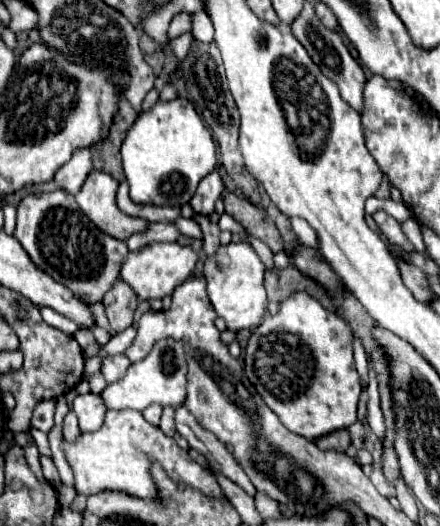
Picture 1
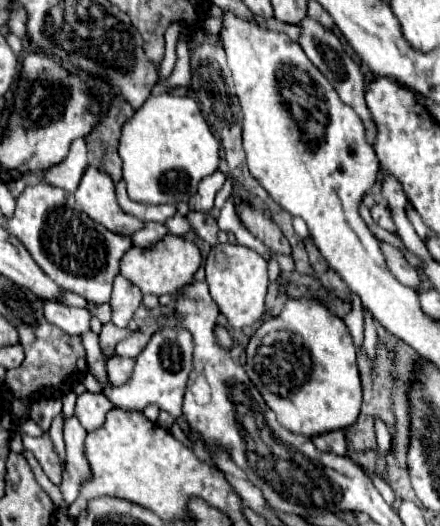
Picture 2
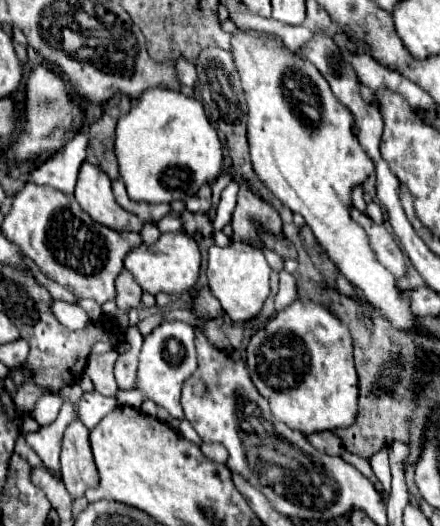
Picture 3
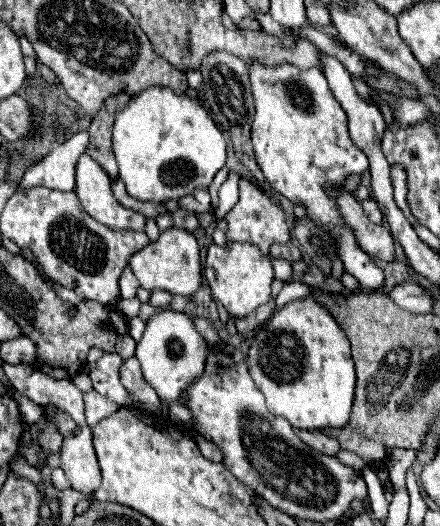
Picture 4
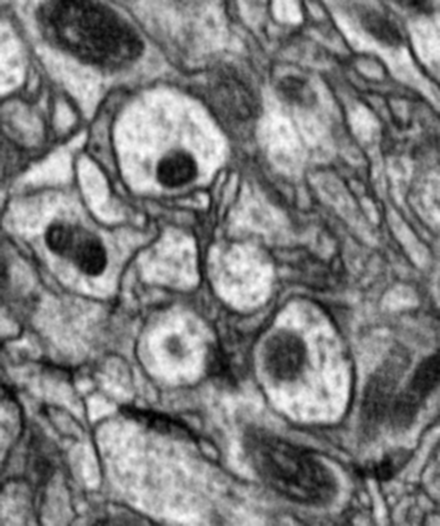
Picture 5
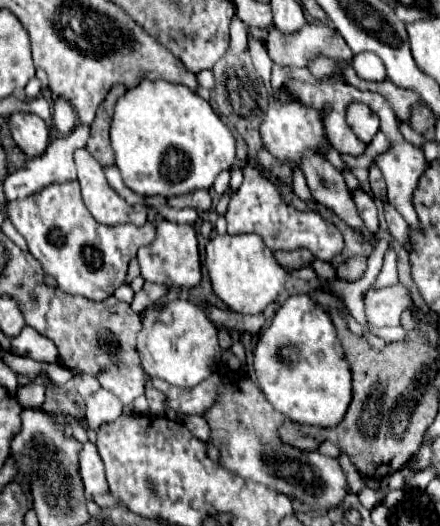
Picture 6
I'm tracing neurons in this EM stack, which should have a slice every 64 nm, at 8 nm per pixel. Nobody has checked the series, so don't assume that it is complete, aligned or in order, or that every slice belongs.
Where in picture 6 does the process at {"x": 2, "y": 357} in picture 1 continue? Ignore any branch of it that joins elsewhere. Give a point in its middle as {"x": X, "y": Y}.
{"x": 30, "y": 343}

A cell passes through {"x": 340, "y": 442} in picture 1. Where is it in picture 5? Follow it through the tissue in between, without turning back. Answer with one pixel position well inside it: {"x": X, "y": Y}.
{"x": 305, "y": 438}

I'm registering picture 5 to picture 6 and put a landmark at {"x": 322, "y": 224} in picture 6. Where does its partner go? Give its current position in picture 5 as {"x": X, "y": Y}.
{"x": 322, "y": 224}

